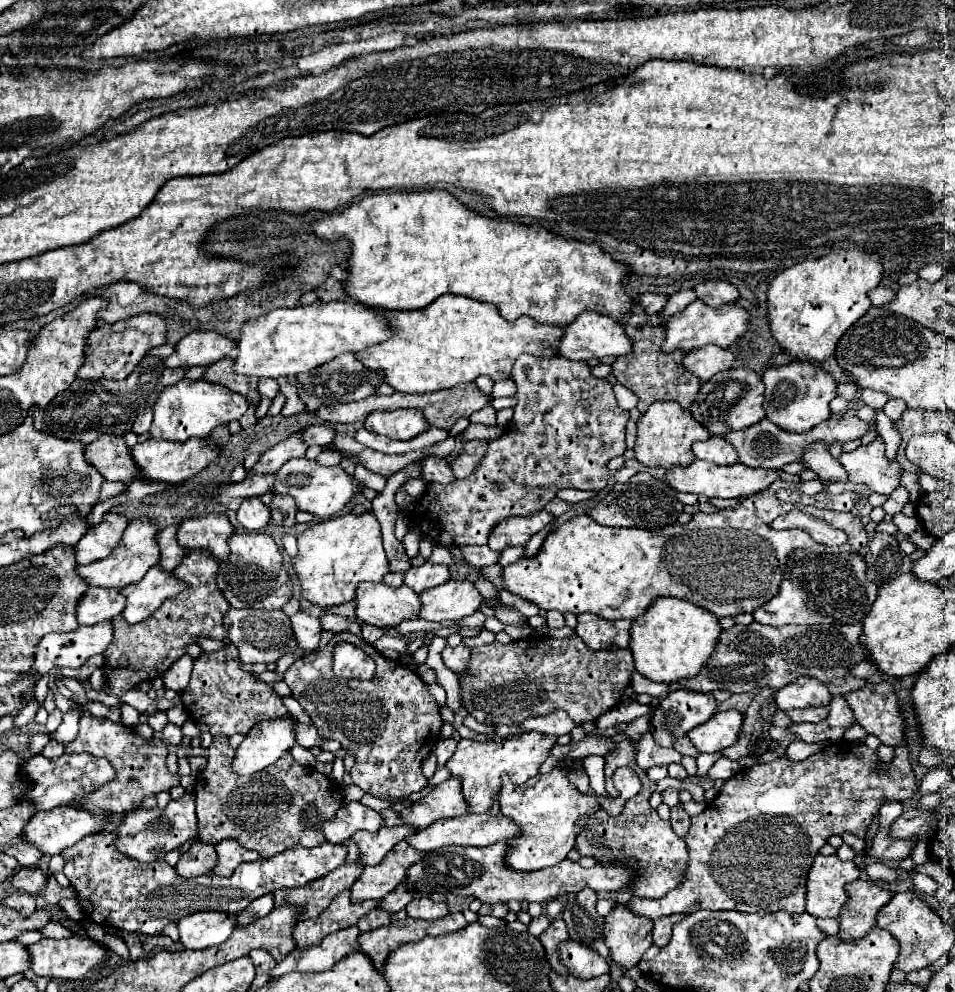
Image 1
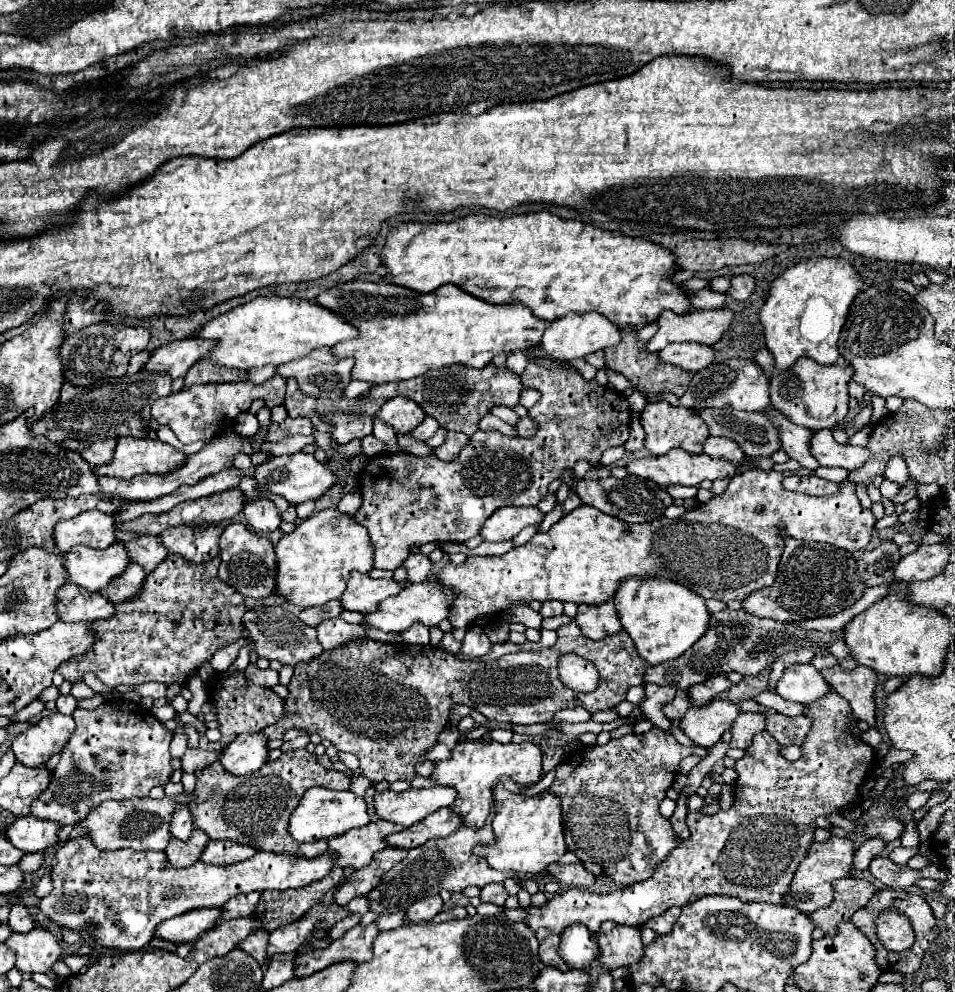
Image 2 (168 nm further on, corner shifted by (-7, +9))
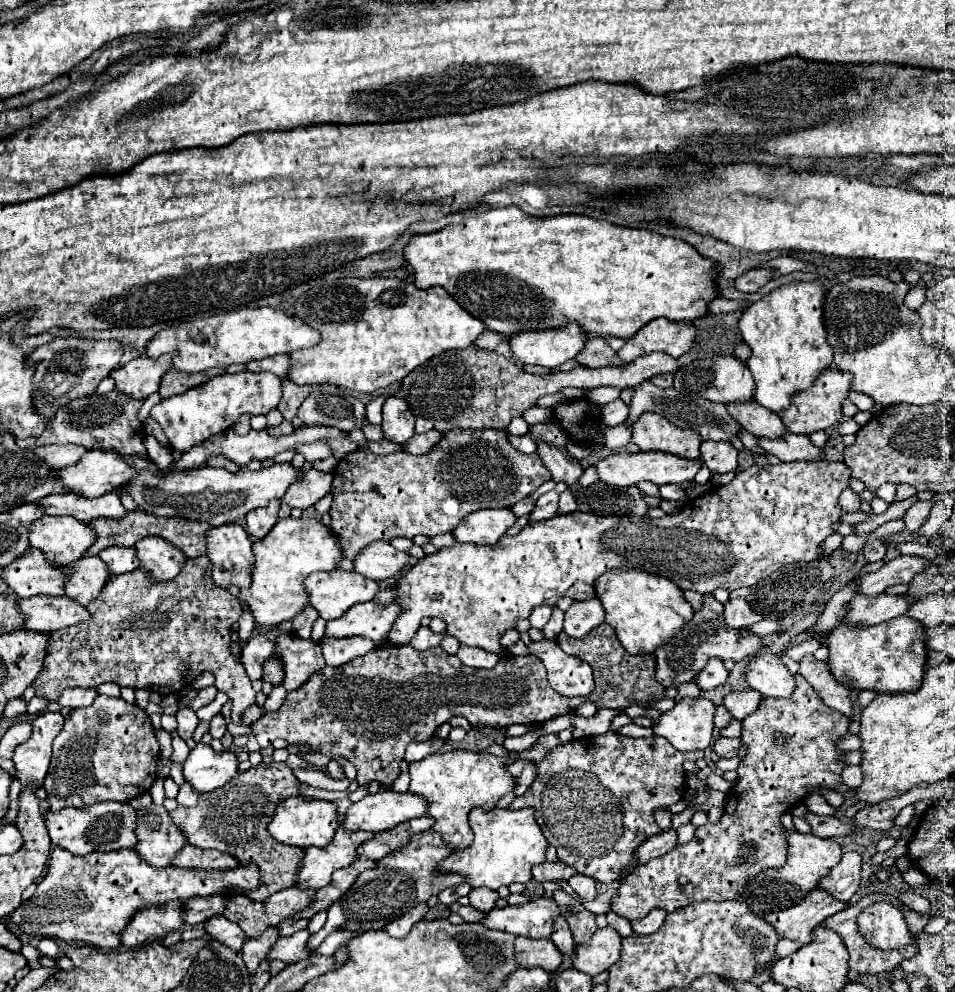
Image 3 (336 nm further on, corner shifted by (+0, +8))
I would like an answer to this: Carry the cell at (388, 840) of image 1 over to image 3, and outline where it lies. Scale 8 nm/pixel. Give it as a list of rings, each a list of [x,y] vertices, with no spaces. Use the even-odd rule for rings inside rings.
[[[338,813],[340,825],[328,847],[308,847],[304,865],[298,877],[300,889],[320,889],[332,881],[332,873],[352,865],[358,859],[358,847],[372,839],[374,833],[368,831],[348,831],[344,829],[344,813]]]

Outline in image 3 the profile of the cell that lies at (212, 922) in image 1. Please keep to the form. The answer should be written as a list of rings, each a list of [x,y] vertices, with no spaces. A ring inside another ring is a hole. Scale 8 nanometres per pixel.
[[[168,905],[168,909],[144,909],[124,929],[122,945],[140,947],[152,941],[162,941],[170,931],[184,929],[184,905]]]

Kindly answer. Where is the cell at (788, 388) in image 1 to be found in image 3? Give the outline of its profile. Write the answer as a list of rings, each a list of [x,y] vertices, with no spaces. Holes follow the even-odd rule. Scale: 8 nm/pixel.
[[[824,369],[816,377],[810,389],[792,395],[792,405],[780,411],[782,421],[792,433],[802,433],[802,435],[810,435],[814,431],[824,431],[828,427],[834,427],[842,417],[842,403],[848,397],[850,383],[852,383],[852,373],[840,369]]]

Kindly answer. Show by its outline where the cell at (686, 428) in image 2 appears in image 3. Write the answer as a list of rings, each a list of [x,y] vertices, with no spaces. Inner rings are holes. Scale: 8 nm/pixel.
[[[648,411],[634,423],[632,441],[640,451],[666,451],[686,459],[698,459],[702,437],[692,429],[680,429],[666,417]]]

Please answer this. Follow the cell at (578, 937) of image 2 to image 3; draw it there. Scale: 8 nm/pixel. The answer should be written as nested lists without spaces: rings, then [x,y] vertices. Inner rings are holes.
[[[560,917],[560,921],[556,921],[550,939],[552,939],[554,945],[560,949],[562,955],[572,957],[572,953],[574,953],[574,949],[576,949],[576,941],[574,941],[574,937],[572,937],[572,931],[570,931],[566,919]]]

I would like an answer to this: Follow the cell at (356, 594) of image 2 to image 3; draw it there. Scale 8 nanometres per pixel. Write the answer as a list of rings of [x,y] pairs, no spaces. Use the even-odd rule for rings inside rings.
[[[324,571],[312,573],[306,581],[310,605],[320,613],[322,619],[338,619],[356,603],[372,601],[380,591],[378,583],[356,573],[356,571]]]

